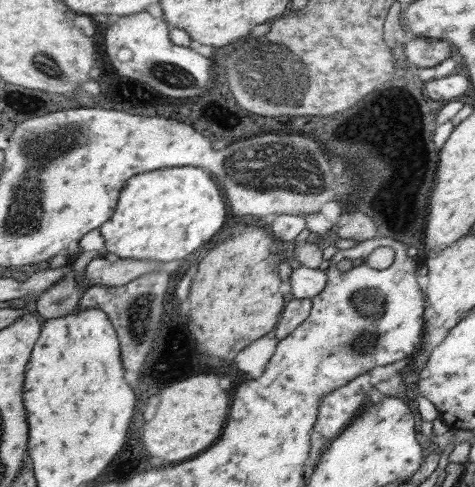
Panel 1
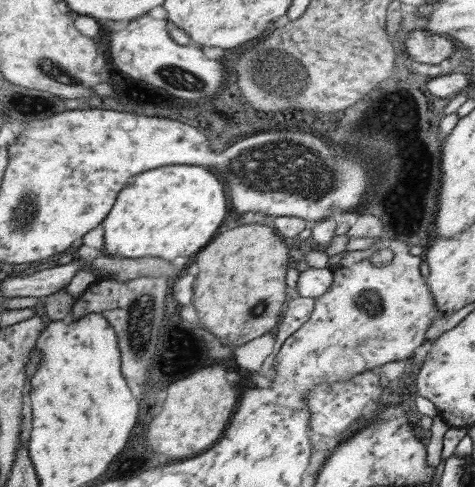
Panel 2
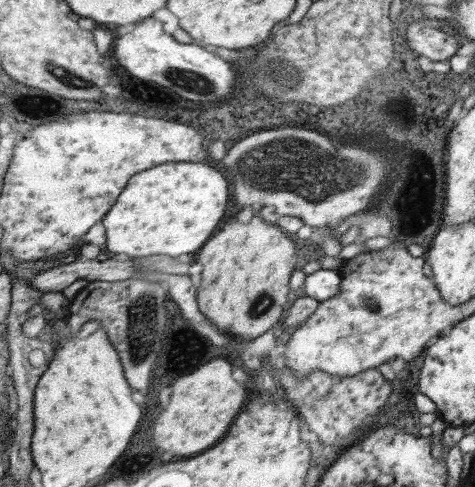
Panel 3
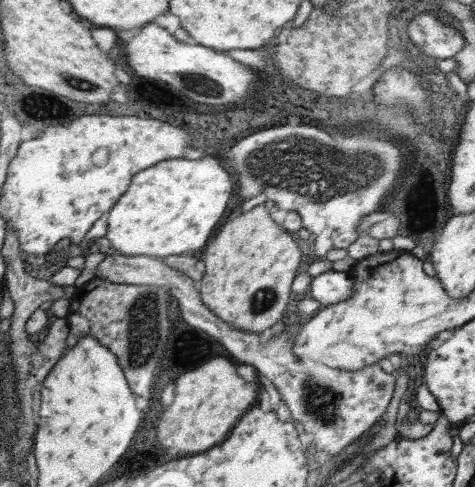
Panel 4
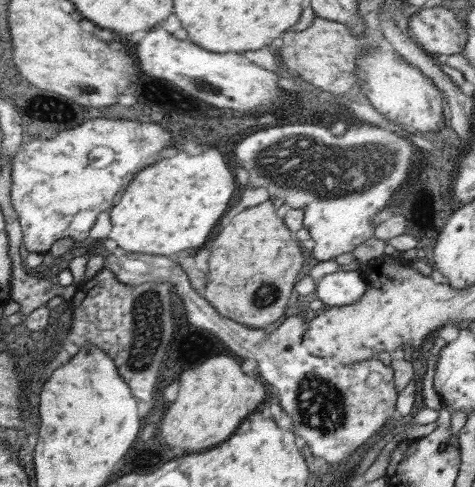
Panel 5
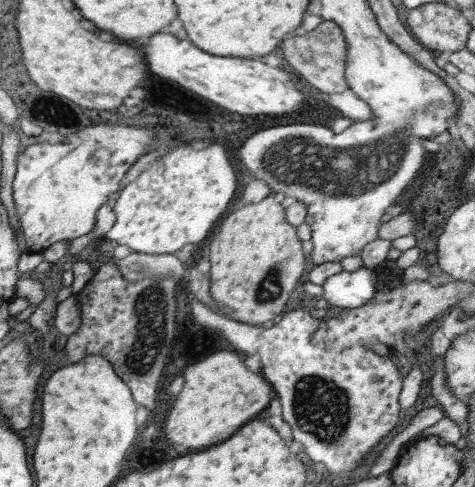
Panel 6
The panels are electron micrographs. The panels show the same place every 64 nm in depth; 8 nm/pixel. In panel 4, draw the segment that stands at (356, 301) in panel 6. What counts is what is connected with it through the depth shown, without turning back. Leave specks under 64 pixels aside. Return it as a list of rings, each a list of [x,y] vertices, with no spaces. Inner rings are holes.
[[[323,272],[309,282],[309,296],[323,306],[349,300],[353,294],[353,278],[347,272]]]

